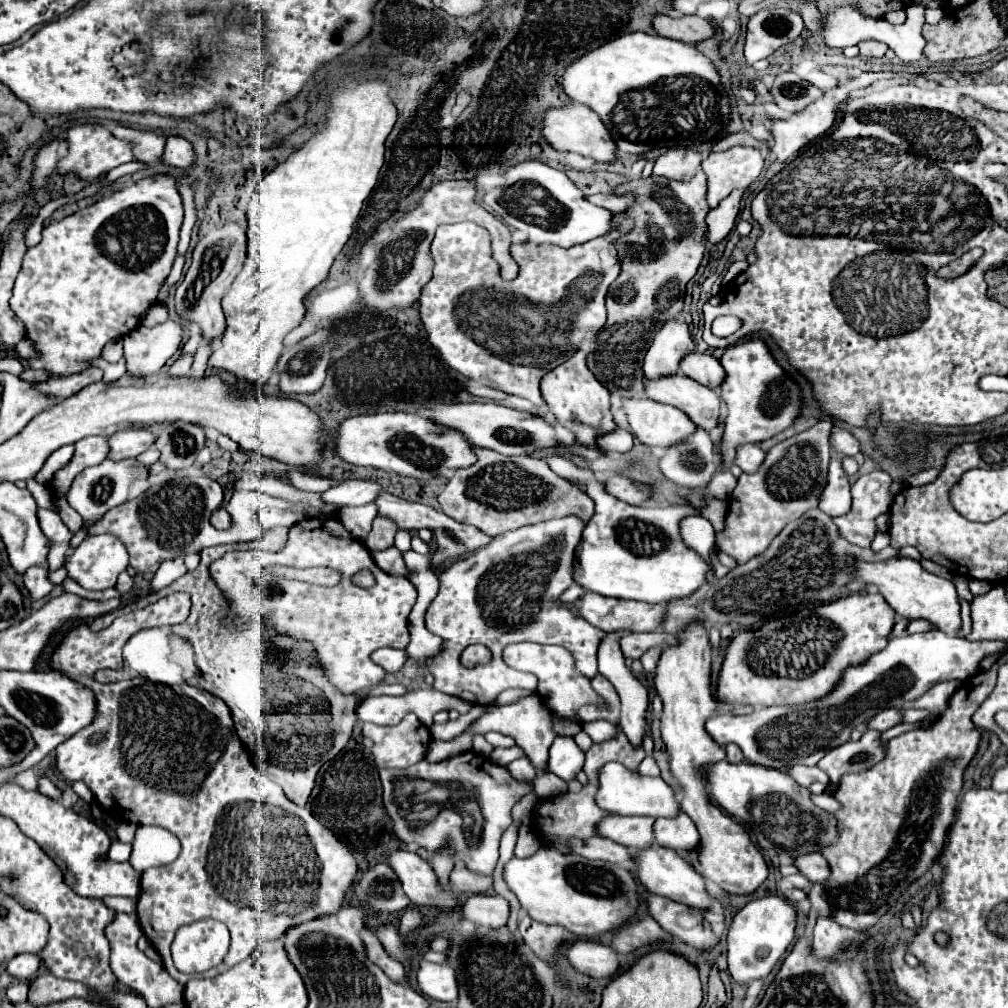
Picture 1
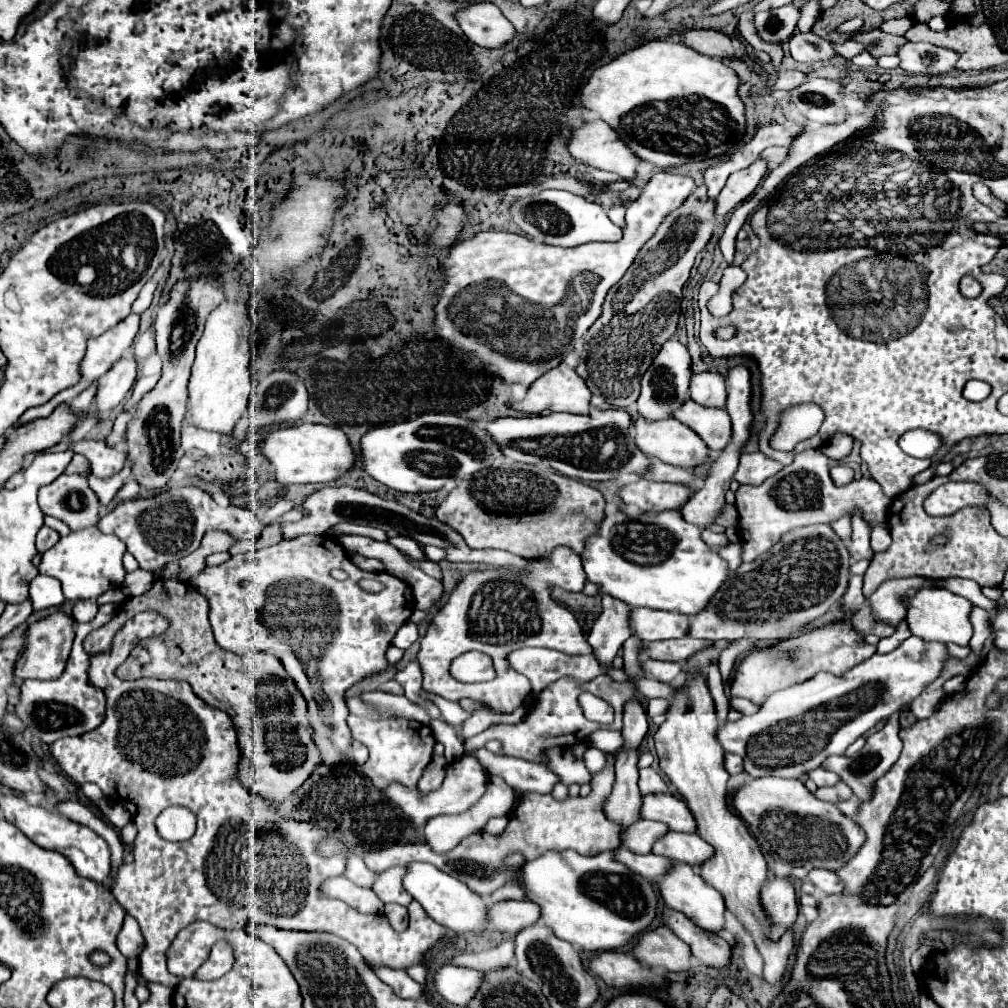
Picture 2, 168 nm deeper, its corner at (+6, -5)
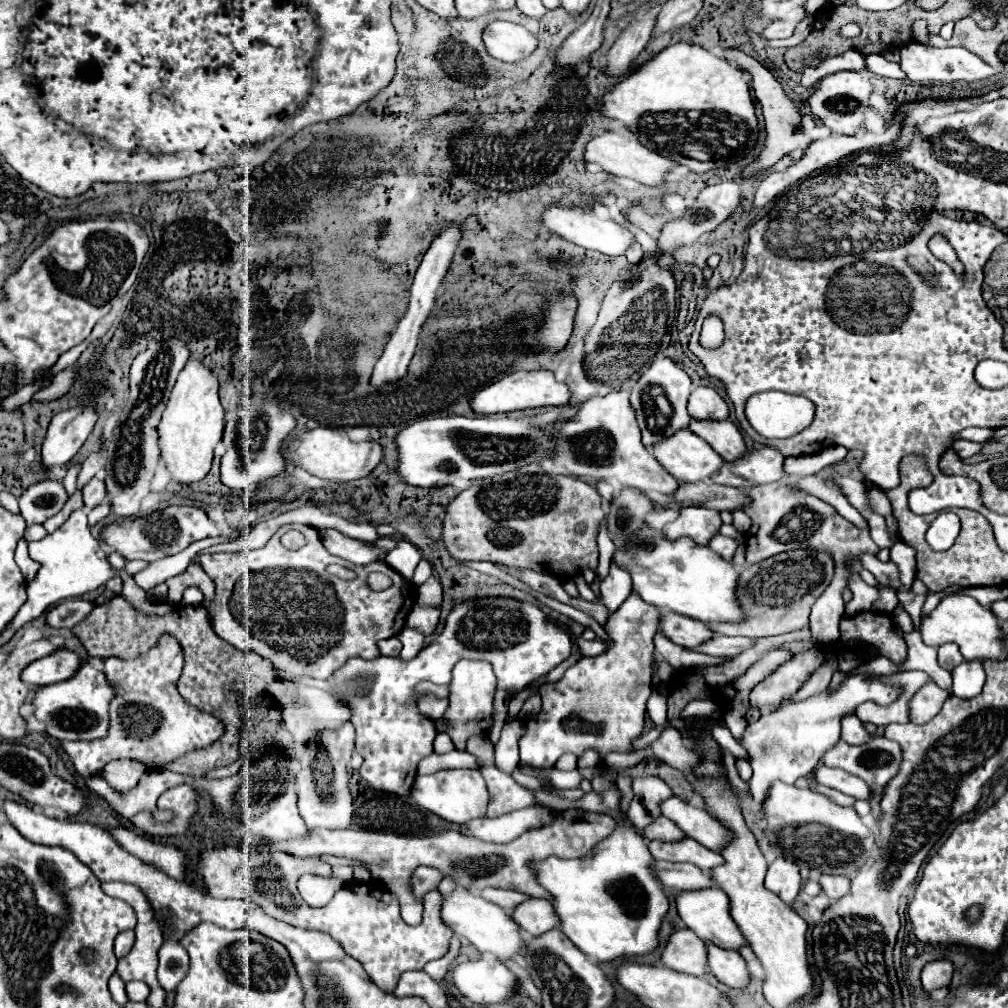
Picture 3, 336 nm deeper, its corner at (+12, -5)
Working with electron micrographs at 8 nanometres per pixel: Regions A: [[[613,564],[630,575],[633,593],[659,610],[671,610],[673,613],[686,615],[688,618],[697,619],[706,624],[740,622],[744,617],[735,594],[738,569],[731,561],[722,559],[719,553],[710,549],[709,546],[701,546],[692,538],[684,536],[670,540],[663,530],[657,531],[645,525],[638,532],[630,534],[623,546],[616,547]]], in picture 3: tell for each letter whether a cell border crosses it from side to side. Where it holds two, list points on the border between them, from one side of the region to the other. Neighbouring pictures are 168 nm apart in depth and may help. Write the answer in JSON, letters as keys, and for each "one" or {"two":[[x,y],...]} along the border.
{"A":"one"}

